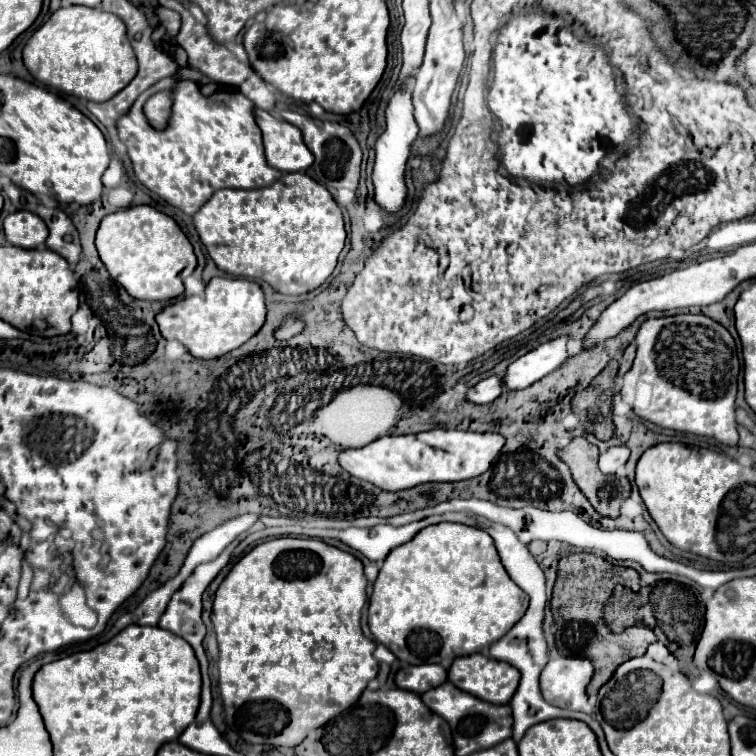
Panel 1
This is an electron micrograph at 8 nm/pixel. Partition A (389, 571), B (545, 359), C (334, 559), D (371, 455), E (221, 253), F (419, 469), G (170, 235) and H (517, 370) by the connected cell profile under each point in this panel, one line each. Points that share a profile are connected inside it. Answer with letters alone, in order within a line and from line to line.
A
B H
C
D F
E
G

